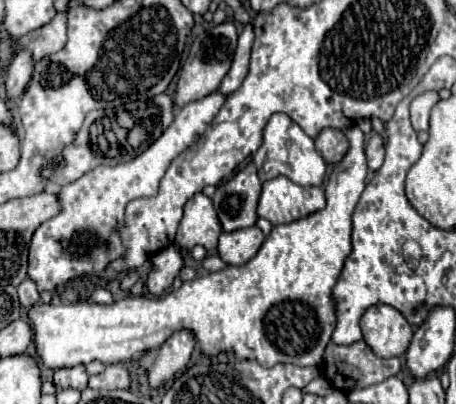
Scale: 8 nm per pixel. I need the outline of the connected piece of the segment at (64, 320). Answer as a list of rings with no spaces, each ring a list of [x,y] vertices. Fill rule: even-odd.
[[[350,126],[346,128],[346,136],[348,136],[348,142],[350,142],[350,148],[346,152],[346,156],[334,166],[330,178],[328,178],[328,184],[326,184],[326,190],[328,190],[328,202],[322,210],[314,212],[314,214],[308,214],[306,218],[300,218],[300,220],[294,220],[294,222],[288,222],[288,224],[280,224],[280,226],[274,226],[272,232],[268,234],[268,238],[264,240],[262,248],[256,252],[254,258],[250,258],[246,264],[242,266],[226,266],[224,270],[218,270],[218,272],[210,272],[206,276],[200,276],[200,278],[194,278],[190,282],[184,282],[178,290],[170,292],[170,294],[164,294],[164,296],[156,296],[156,298],[146,298],[146,296],[126,296],[110,306],[102,306],[102,304],[90,304],[90,302],[52,302],[52,304],[34,304],[30,310],[28,310],[28,322],[32,326],[32,332],[34,332],[34,344],[36,344],[36,354],[38,358],[42,360],[44,366],[56,370],[56,368],[72,368],[72,366],[78,366],[78,364],[90,364],[92,360],[100,360],[102,364],[118,364],[118,362],[130,362],[130,360],[140,360],[144,356],[146,350],[152,350],[152,348],[160,348],[162,342],[166,342],[166,338],[176,332],[176,330],[182,330],[182,328],[188,328],[194,332],[196,340],[200,342],[202,346],[202,352],[204,354],[218,354],[218,352],[228,352],[232,350],[236,354],[236,358],[248,358],[248,360],[256,360],[258,364],[266,366],[266,368],[272,368],[274,364],[278,362],[284,362],[284,364],[296,364],[296,366],[318,366],[322,364],[322,354],[326,350],[326,346],[330,344],[332,340],[332,332],[334,332],[334,326],[336,326],[336,310],[334,310],[334,298],[332,298],[332,288],[340,276],[340,270],[342,270],[342,264],[344,260],[348,258],[350,254],[350,232],[352,232],[352,212],[360,200],[360,194],[366,186],[366,178],[368,178],[368,164],[366,164],[366,154],[364,154],[364,134],[358,126]]]

